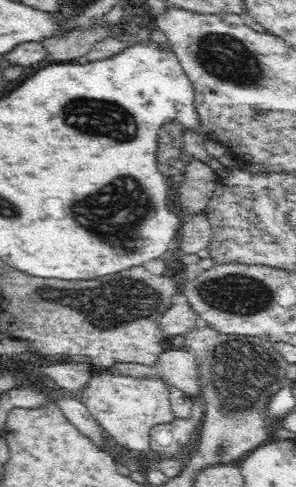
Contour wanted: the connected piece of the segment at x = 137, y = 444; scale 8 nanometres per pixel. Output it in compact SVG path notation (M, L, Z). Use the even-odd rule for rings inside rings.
M92 366L90 380L76 391L75 398L103 426L114 443L133 451L149 451L153 427L173 423L177 419L171 404L169 384L161 376L132 377L113 373L110 368Z

